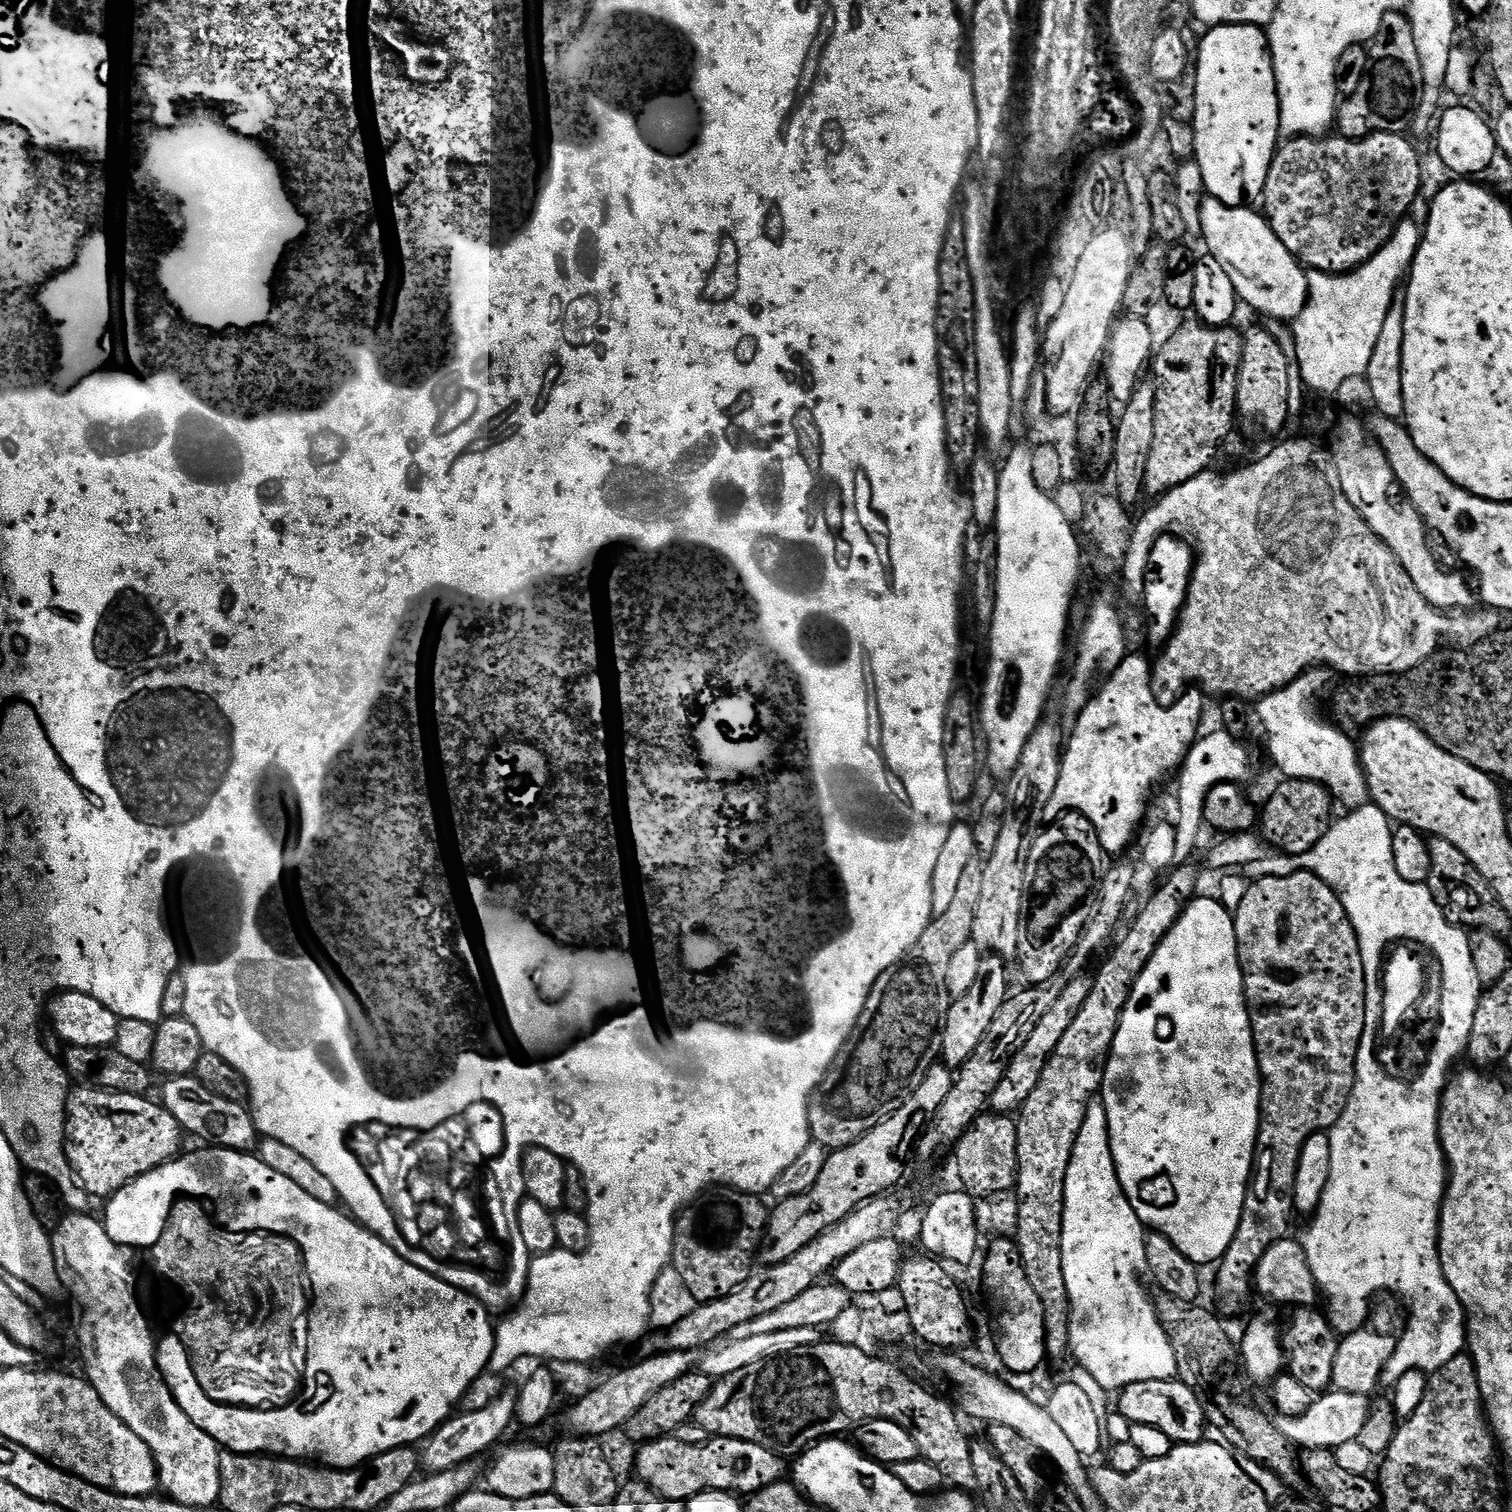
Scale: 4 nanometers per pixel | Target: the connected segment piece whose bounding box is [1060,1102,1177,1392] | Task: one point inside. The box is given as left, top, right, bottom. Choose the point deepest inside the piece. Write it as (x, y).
(1115, 1334)

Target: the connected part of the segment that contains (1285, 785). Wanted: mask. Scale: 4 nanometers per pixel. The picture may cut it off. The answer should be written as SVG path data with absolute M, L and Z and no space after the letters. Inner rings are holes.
M1313 780L1279 781L1281 784L1272 792L1272 797L1265 802L1258 816L1258 832L1264 841L1277 853L1286 856L1301 856L1327 834L1334 823L1332 808L1334 797L1327 787Z

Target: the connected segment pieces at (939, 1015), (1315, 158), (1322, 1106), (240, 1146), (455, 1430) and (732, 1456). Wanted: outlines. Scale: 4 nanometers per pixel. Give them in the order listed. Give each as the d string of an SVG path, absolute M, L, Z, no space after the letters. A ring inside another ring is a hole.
M979 859L972 860L962 873L952 905L946 910L946 914L933 918L926 926L922 938L918 938L916 945L908 951L908 955L899 964L883 972L878 982L874 982L860 1015L860 1033L855 1037L856 1045L855 1040L851 1045L852 1053L850 1048L847 1054L837 1059L808 1102L808 1125L815 1143L835 1150L858 1142L862 1134L874 1130L874 1126L890 1118L894 1110L904 1105L906 1098L910 1098L910 1094L914 1094L914 1090L922 1086L926 1074L941 1059L946 1014L954 999L946 986L946 973L954 954L958 954L958 950L962 950L962 946L966 946L972 940L974 913L978 911L978 901L982 895L983 873L983 863Z
M1379 132L1360 140L1339 134L1285 139L1277 147L1270 174L1266 174L1262 197L1263 215L1274 234L1278 234L1282 246L1286 246L1305 269L1320 272L1352 272L1374 258L1401 227L1403 216L1411 210L1420 192L1420 156L1411 142L1407 135L1398 132Z
M1295 872L1282 878L1267 876L1261 880L1253 880L1248 885L1242 902L1234 913L1234 930L1238 942L1238 958L1240 969L1244 975L1244 997L1248 1003L1248 1017L1252 1023L1252 1037L1256 1047L1256 1061L1260 1071L1260 1129L1256 1139L1256 1162L1252 1179L1248 1185L1246 1202L1242 1206L1242 1218L1238 1222L1238 1230L1234 1234L1234 1242L1226 1250L1226 1254L1218 1262L1216 1272L1216 1304L1219 1315L1224 1318L1236 1316L1248 1304L1248 1299L1254 1296L1254 1281L1256 1267L1262 1262L1262 1254L1274 1246L1274 1242L1285 1239L1289 1235L1288 1227L1292 1224L1292 1216L1296 1212L1294 1202L1294 1178L1298 1178L1298 1158L1302 1154L1302 1146L1314 1134L1328 1132L1342 1118L1346 1106L1350 1102L1350 1094L1356 1081L1356 1059L1360 1049L1360 1039L1366 1026L1366 970L1362 962L1362 950L1358 942L1358 934L1334 890L1322 882L1313 872Z
M195 1075L173 1076L165 1079L162 1103L174 1118L178 1118L181 1128L189 1137L197 1136L209 1145L218 1148L229 1148L235 1152L251 1153L258 1144L256 1120L244 1104L230 1102L230 1098L222 1098L222 1094L214 1094L214 1090L206 1090Z
M512 1390L505 1391L486 1410L477 1412L462 1412L449 1417L444 1421L428 1438L426 1447L421 1451L421 1467L427 1472L441 1472L442 1470L453 1469L454 1466L469 1463L472 1459L480 1458L484 1451L491 1444L499 1445L504 1431L516 1420L516 1398L517 1393Z
M675 1435L663 1436L660 1440L649 1440L647 1444L639 1445L637 1452L640 1453L636 1456L635 1475L643 1484L653 1488L665 1502L672 1502L672 1500L687 1502L703 1492L730 1492L733 1494L748 1492L747 1494L755 1494L761 1492L763 1488L769 1488L772 1484L781 1483L785 1479L785 1457L781 1453L738 1438L714 1436L704 1444L690 1446L690 1442L678 1442Z

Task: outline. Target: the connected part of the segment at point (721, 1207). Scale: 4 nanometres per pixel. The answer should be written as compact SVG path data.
M724 1186L703 1193L681 1211L672 1239L670 1264L682 1274L698 1302L722 1298L752 1275L770 1211L769 1205L760 1200L763 1199L759 1195Z

